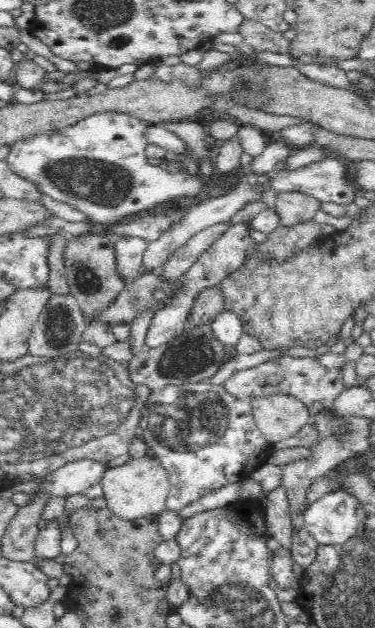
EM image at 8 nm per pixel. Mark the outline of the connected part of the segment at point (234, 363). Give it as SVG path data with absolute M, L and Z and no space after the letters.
M264 348L262 351L254 354L236 354L228 358L226 363L208 380L212 385L223 385L237 371L248 369L259 363L274 360L284 355L287 349L274 349L274 351Z

